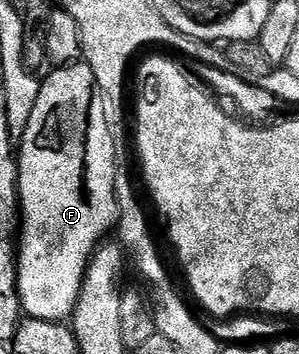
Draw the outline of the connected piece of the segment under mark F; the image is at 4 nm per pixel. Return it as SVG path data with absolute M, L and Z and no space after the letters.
M77 62L64 68L53 67L51 71L48 77L43 77L29 124L18 142L22 223L18 233L16 281L20 287L20 306L25 317L64 322L76 309L76 300L92 256L107 237L104 235L117 227L120 207L114 186L114 138L110 138L110 126L106 126L105 101L98 98L94 70L90 70L86 62Z

